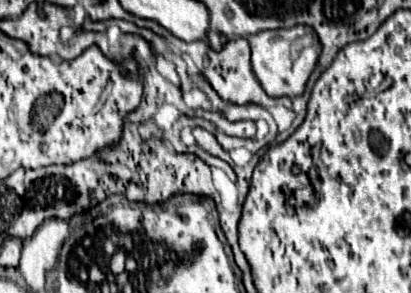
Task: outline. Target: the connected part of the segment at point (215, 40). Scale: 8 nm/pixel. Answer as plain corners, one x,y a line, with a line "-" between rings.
208,29
206,35
204,35
204,41
206,41
206,45
208,45
212,51
222,51
230,39
228,39
226,35
214,31
214,29

